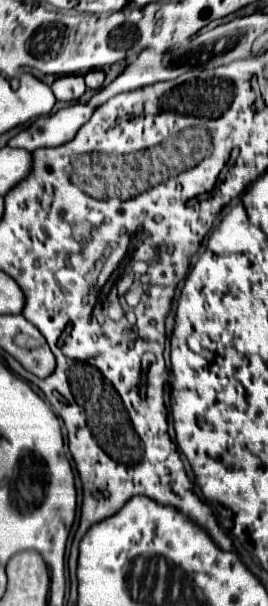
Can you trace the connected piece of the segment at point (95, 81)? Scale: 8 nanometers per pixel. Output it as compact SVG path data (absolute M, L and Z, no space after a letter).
M89 70L89 72L85 74L85 84L87 84L89 88L93 88L93 90L101 88L103 82L105 82L105 72L103 72L103 70Z

